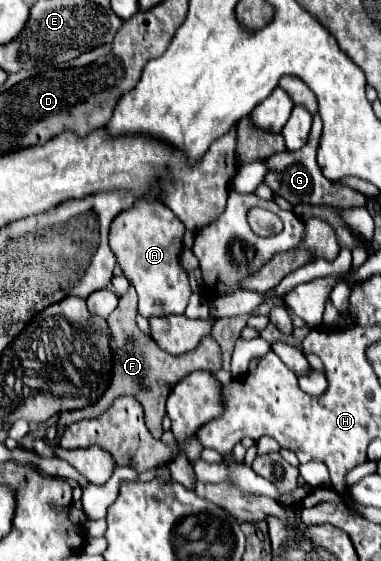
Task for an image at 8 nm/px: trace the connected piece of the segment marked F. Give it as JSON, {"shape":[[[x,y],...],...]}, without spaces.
{"shape":[[[130,287],[130,291],[126,295],[120,297],[118,307],[112,311],[112,315],[108,317],[108,329],[110,329],[110,349],[112,349],[112,375],[110,375],[110,389],[94,403],[88,405],[84,409],[78,411],[64,411],[58,417],[58,427],[66,429],[68,425],[82,421],[86,417],[98,417],[102,415],[104,409],[108,409],[112,405],[112,401],[116,397],[122,395],[132,395],[142,403],[144,411],[144,419],[146,427],[150,429],[152,437],[160,437],[162,435],[162,419],[166,413],[166,400],[170,395],[170,389],[186,375],[190,375],[192,371],[218,371],[222,365],[220,359],[220,347],[218,343],[208,335],[204,337],[196,349],[192,349],[190,353],[184,355],[170,355],[166,351],[162,351],[148,335],[144,335],[138,325],[136,325],[136,307],[138,307],[138,297],[136,291]]]}

